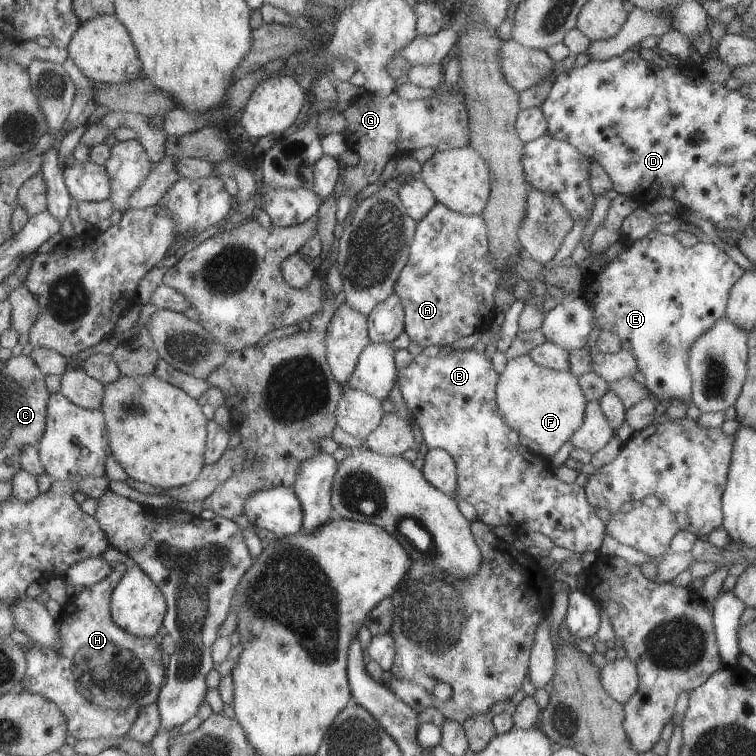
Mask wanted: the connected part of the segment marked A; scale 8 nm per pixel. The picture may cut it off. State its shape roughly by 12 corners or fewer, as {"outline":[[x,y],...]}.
{"outline":[[437,202],[395,293],[422,347],[488,330],[502,272],[481,215]]}

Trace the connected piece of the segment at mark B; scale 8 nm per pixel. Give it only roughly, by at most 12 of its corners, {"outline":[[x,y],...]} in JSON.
{"outline":[[486,353],[397,369],[477,518],[570,552],[608,534],[584,487],[530,458]]}

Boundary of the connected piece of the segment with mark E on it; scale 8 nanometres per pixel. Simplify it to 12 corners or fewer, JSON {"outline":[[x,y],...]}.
{"outline":[[628,241],[582,298],[656,401],[746,271],[710,241]]}

